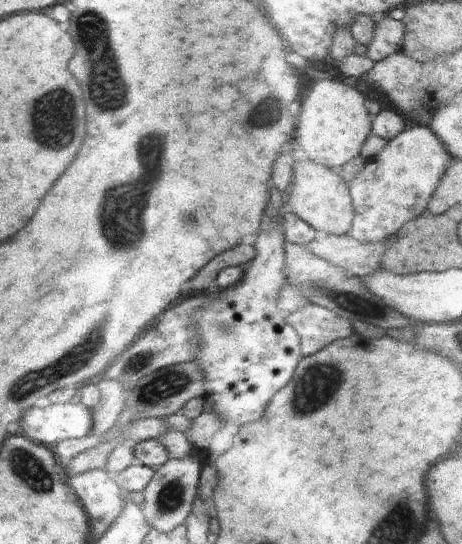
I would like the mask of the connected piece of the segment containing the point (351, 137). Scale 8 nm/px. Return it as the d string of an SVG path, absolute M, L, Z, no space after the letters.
M319 80L305 90L305 100L297 124L297 140L307 158L325 166L343 166L359 156L363 142L371 134L371 122L365 108L365 96L353 86L337 80Z

